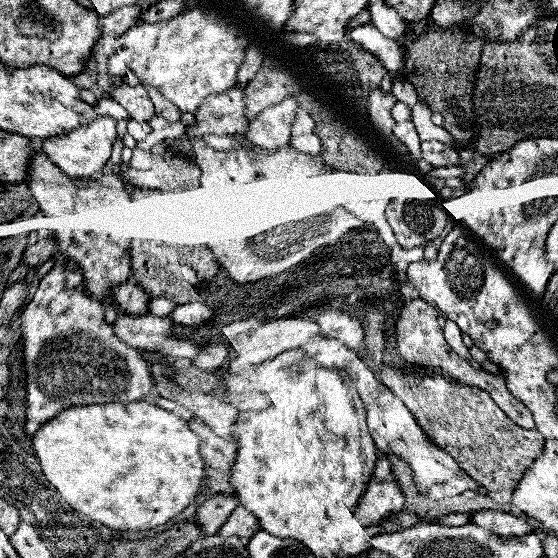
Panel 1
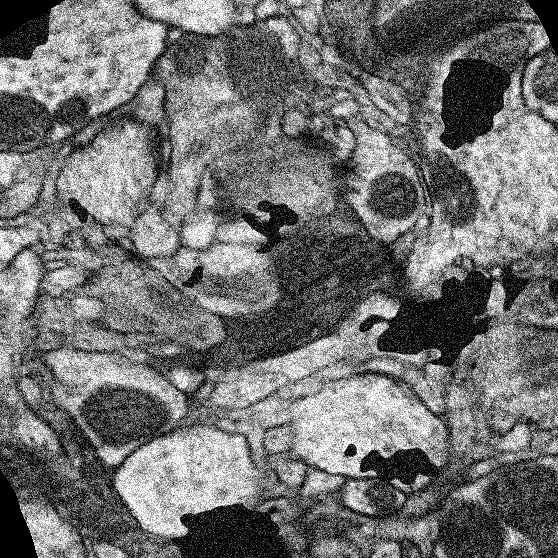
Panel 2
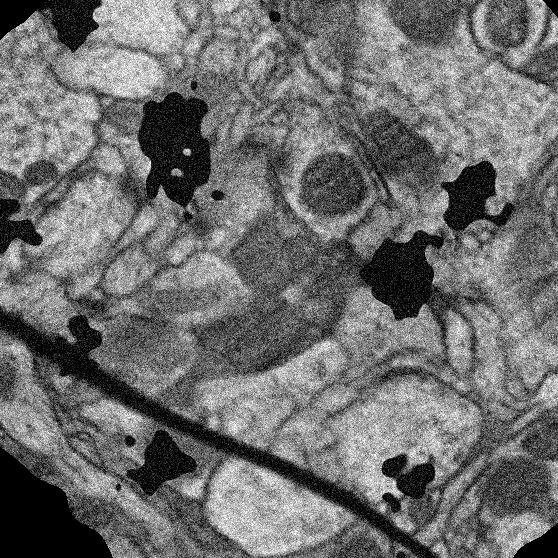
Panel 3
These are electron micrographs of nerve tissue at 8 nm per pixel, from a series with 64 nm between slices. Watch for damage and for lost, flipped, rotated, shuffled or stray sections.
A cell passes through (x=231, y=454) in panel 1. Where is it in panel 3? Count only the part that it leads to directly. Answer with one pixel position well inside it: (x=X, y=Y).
(x=329, y=463)

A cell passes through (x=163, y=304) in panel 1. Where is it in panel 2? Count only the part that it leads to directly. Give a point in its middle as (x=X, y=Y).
(x=134, y=340)

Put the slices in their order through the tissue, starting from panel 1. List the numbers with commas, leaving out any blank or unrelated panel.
1, 2, 3

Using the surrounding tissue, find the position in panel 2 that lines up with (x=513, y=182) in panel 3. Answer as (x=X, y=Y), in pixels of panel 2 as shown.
(x=530, y=229)

